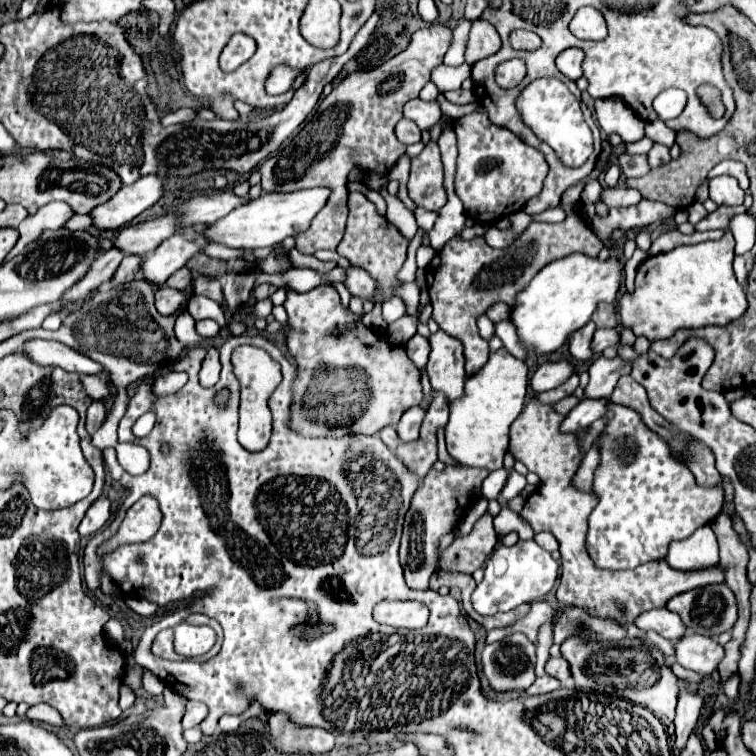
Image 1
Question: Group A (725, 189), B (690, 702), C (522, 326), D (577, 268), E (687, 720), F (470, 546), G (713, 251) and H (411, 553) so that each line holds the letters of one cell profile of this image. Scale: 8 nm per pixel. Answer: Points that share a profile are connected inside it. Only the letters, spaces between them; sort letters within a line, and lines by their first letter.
A
B E
C D
F
G
H

